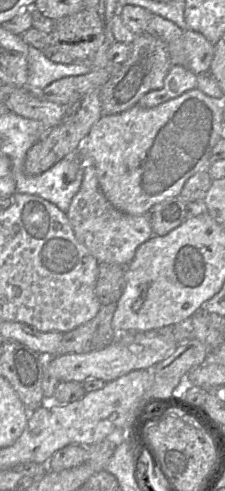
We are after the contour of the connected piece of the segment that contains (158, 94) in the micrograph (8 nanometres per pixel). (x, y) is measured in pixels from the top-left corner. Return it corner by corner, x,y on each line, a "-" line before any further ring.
172,65
164,79
163,86
143,95
137,104
143,108
153,108
196,88
196,85
196,74
187,67

